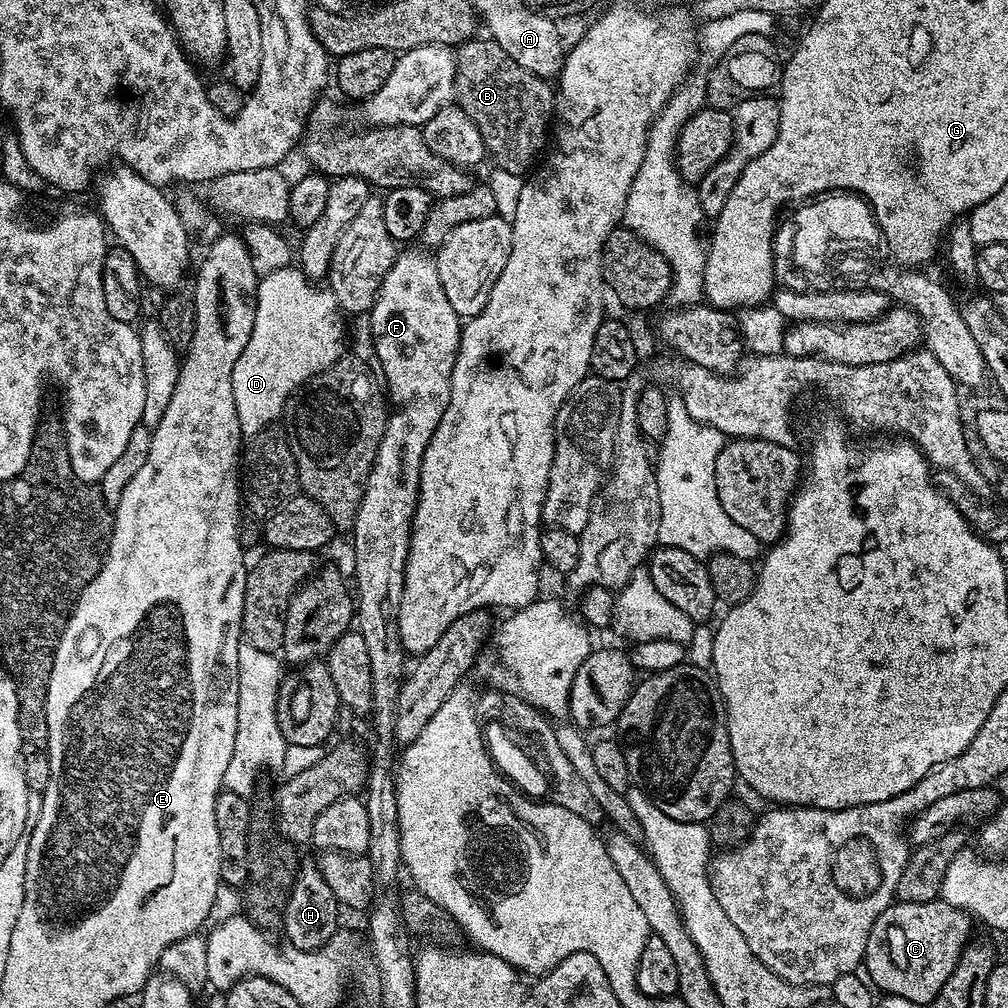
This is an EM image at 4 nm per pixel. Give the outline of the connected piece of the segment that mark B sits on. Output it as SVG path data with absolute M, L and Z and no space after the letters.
M473 38L465 40L455 49L456 58L456 91L455 103L478 126L478 134L482 134L485 153L492 156L492 164L502 170L510 170L510 174L523 177L528 167L537 163L536 155L543 153L544 139L549 139L550 125L554 120L554 88L549 81L540 76L530 74L530 70L522 70L502 46L498 46L491 38Z

